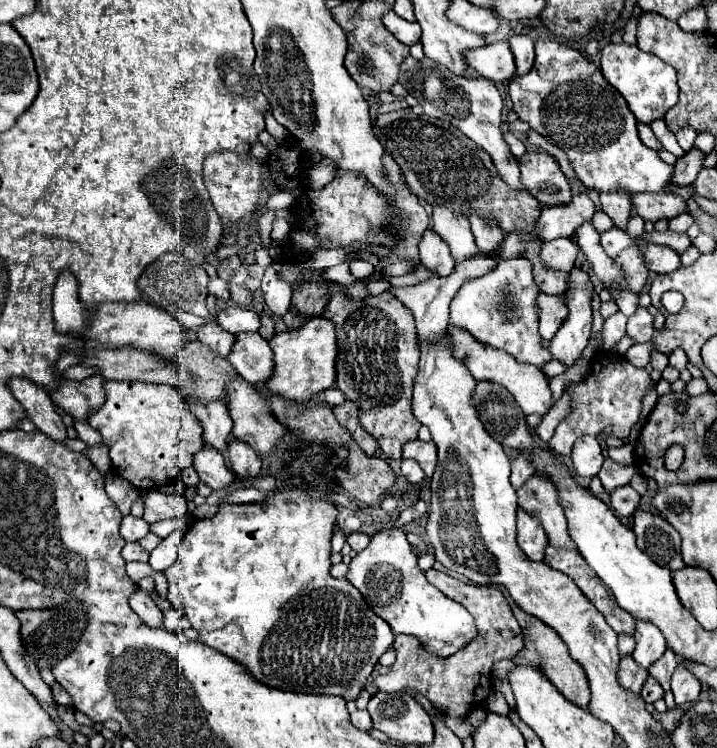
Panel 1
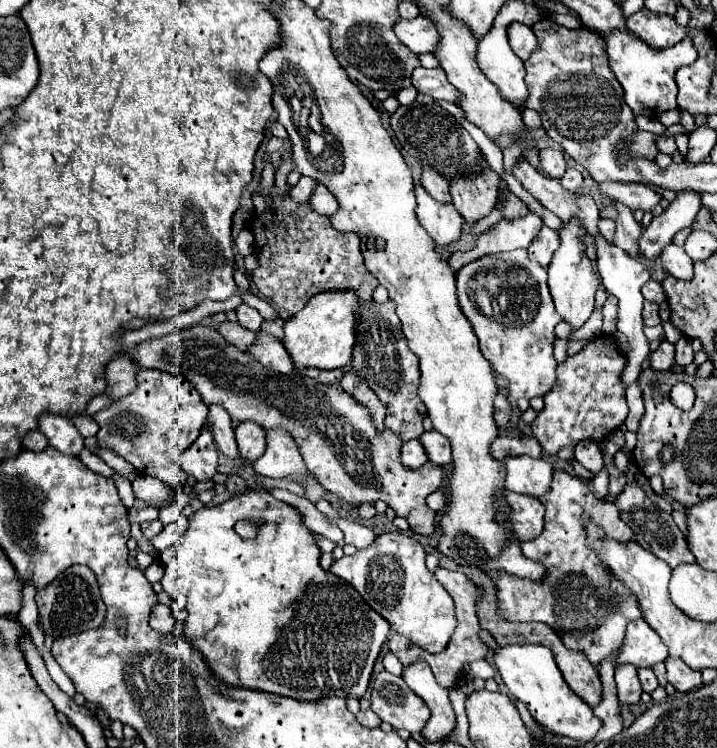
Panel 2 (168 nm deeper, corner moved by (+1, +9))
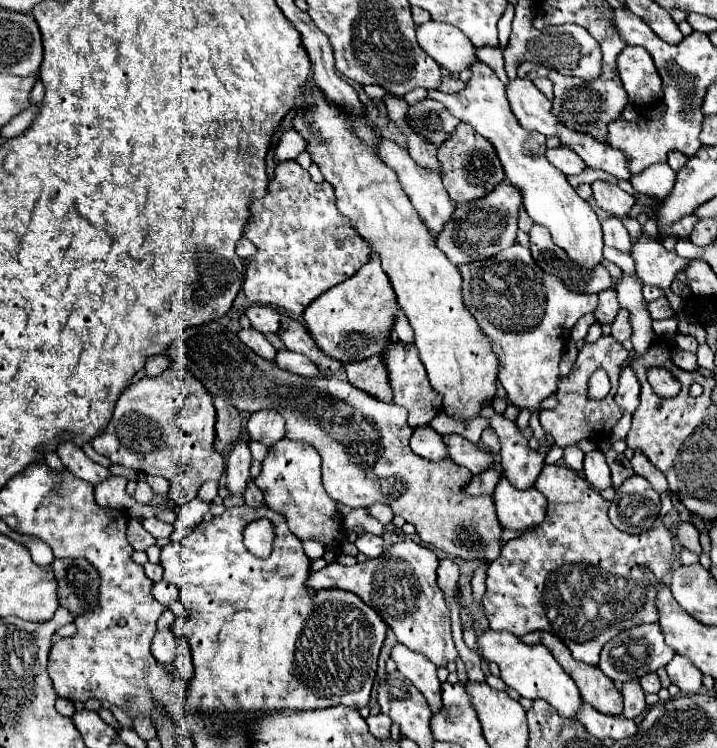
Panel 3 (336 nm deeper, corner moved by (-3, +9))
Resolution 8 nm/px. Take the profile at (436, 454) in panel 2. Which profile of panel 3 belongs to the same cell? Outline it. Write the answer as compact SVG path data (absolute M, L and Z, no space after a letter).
M447 435L445 443L449 447L449 457L457 463L467 467L473 475L479 475L495 465L495 457L489 451L479 449L475 443L461 435Z

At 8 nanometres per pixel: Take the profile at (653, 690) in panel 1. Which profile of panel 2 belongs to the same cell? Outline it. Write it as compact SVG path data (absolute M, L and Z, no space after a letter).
M639 669L639 681L643 685L643 691L653 693L659 687L659 681L651 669Z

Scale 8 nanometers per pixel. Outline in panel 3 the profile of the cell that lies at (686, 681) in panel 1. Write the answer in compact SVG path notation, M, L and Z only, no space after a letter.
M675 655L667 665L665 665L671 683L675 683L681 693L689 695L689 693L699 693L701 691L701 671L685 657Z

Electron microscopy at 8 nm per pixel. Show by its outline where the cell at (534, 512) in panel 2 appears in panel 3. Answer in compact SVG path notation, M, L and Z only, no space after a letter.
M505 477L493 491L497 517L503 529L525 531L539 525L547 513L547 499L535 487L515 489Z

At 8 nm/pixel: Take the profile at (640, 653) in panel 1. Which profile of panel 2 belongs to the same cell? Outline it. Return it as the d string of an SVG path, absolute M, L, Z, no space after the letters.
M637 619L627 625L627 635L617 657L619 665L631 663L635 667L653 667L655 663L665 661L667 657L667 647L645 619Z

